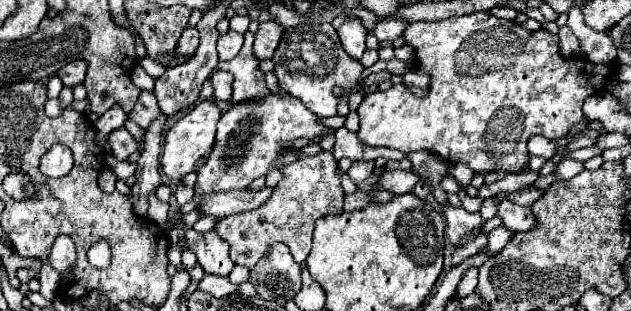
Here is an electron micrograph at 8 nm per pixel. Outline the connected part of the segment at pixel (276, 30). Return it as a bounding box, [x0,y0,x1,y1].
[254,20,284,60]

